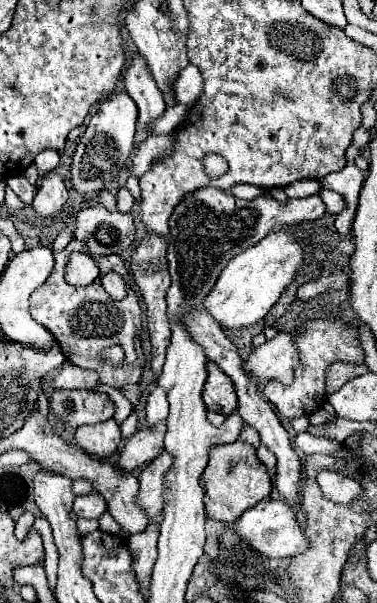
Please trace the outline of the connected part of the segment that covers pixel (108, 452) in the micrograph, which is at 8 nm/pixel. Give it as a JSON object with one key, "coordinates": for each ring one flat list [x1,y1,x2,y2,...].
{"coordinates":[[114,419,102,421,98,425,84,425,78,427,74,433,74,443,88,455,96,459,110,459,120,443,122,435,118,423]]}

